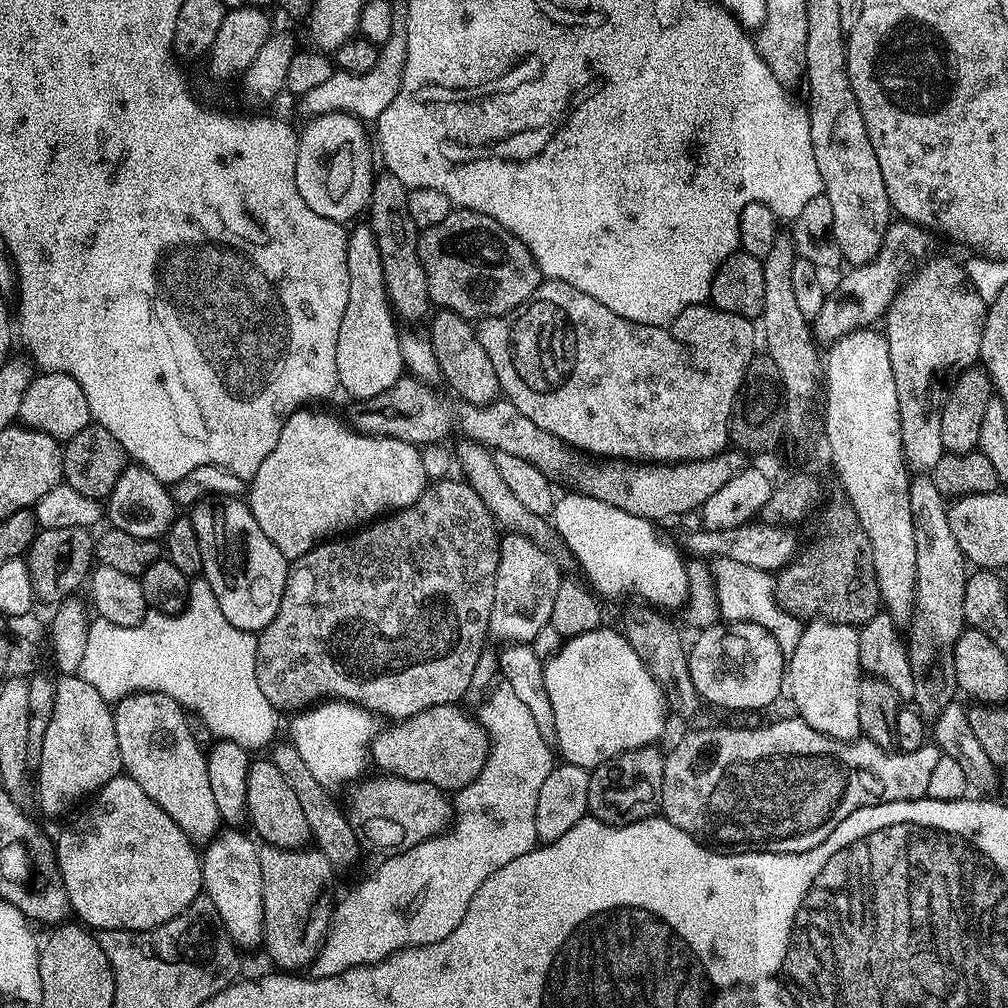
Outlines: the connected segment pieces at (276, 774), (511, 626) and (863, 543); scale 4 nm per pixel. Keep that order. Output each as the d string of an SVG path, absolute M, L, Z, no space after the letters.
M271 759L252 760L246 778L246 800L250 828L253 828L251 831L264 844L273 844L279 848L303 848L312 840L312 831L306 822L302 805L298 802L294 790L290 790L290 782L282 778L278 766L274 766Z
M507 533L501 537L498 570L495 574L494 603L491 606L489 637L501 644L529 644L543 626L551 623L554 608L554 596L558 586L563 583L563 575L557 564L540 548L539 543L520 533Z
M845 514L837 528L818 537L802 552L779 569L774 580L776 600L791 616L797 616L802 622L819 618L833 620L835 624L859 626L870 622L870 618L881 611L870 542L855 516Z

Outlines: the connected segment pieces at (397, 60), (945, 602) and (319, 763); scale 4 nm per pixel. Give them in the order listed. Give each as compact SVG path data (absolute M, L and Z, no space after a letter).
M397 26L392 29L390 38L380 45L378 62L374 62L372 70L366 70L364 74L346 72L343 70L333 71L322 86L310 90L305 96L299 97L298 104L305 112L305 117L320 116L326 112L349 112L352 116L359 116L365 122L374 122L394 102L394 94L398 94L400 83L404 77L406 66L406 54L408 53L408 36L403 27Z
M916 475L911 477L908 486L916 546L916 610L910 622L912 638L910 636L907 641L910 666L914 670L914 698L911 703L923 714L925 721L935 722L946 710L946 706L953 704L958 696L954 650L958 638L966 627L964 611L966 610L966 582L970 575L970 565L964 559L962 546L958 546L958 538L954 538L954 530L950 530L949 505L946 503L946 497L938 490L938 486L934 486L931 475Z
M330 700L293 716L296 717L292 720L290 743L296 747L298 754L302 754L302 762L310 766L318 782L335 786L343 780L355 781L361 775L359 772L364 768L364 760L366 764L370 756L369 748L374 735L373 713L356 704L345 704L343 700Z

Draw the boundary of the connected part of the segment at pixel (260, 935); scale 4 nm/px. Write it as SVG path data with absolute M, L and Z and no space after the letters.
M240 830L221 831L202 852L204 892L210 902L214 902L214 910L218 910L218 918L222 918L228 937L240 950L259 949L264 942L260 854L257 841L251 835L244 834Z

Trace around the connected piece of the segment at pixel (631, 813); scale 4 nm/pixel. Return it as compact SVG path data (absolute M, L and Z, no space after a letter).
M656 746L635 748L618 754L602 762L597 768L591 769L590 794L588 795L588 811L591 819L600 820L603 824L633 824L639 820L651 820L660 812L665 753L659 752L658 749L659 747Z

